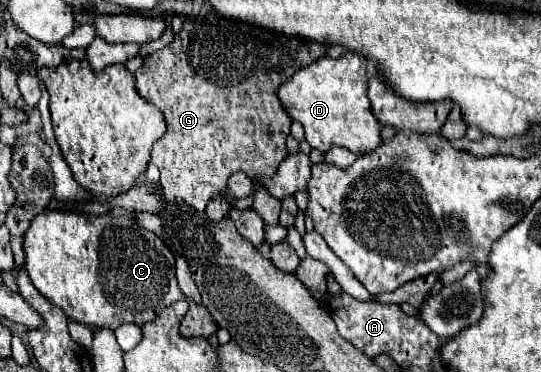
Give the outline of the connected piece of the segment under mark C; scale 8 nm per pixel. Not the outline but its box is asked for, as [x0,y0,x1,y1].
[25,211,183,329]

